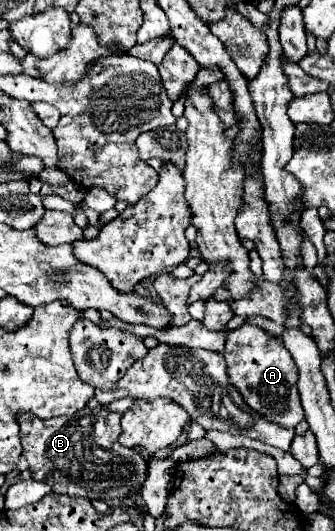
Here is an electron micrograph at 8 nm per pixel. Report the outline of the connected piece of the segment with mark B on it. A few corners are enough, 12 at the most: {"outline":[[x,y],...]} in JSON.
{"outline":[[20,414],[22,456],[54,494],[130,496],[148,462],[120,414]]}

